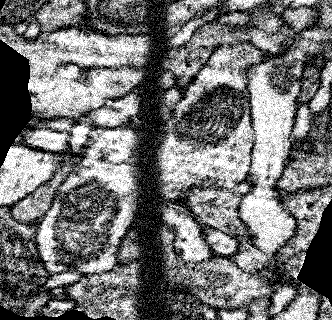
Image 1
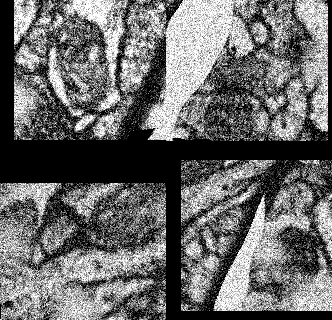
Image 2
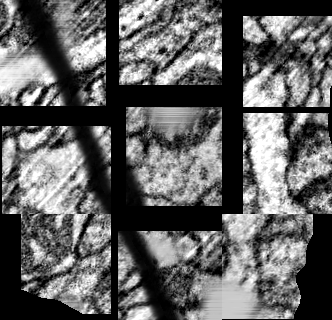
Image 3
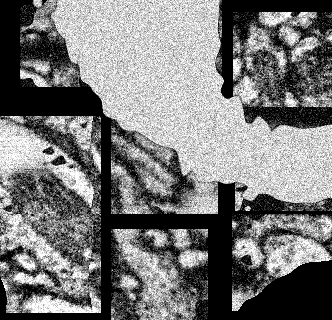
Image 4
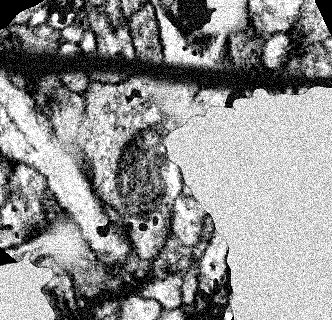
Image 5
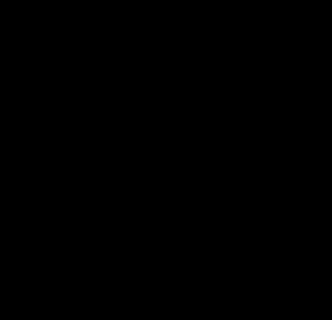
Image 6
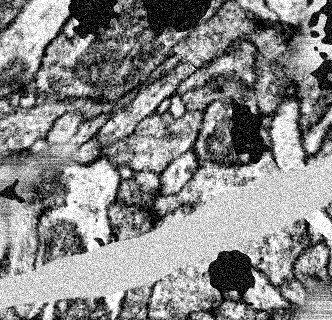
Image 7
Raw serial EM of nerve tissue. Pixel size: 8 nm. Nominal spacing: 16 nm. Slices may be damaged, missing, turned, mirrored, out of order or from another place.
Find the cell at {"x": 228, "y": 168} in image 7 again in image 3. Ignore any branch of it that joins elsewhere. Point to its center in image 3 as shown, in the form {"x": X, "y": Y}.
{"x": 191, "y": 141}

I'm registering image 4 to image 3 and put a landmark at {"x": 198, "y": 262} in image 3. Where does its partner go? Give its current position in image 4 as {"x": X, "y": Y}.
{"x": 239, "y": 55}

